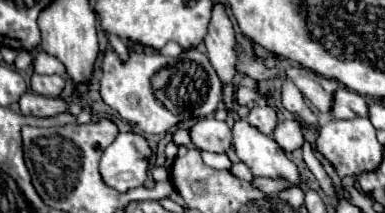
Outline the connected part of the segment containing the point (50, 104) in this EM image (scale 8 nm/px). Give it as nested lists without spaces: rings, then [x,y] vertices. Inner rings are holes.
[[[25,93],[19,99],[19,105],[21,105],[23,115],[35,115],[35,117],[51,117],[51,115],[63,113],[67,109],[65,101],[43,97],[37,93]]]

